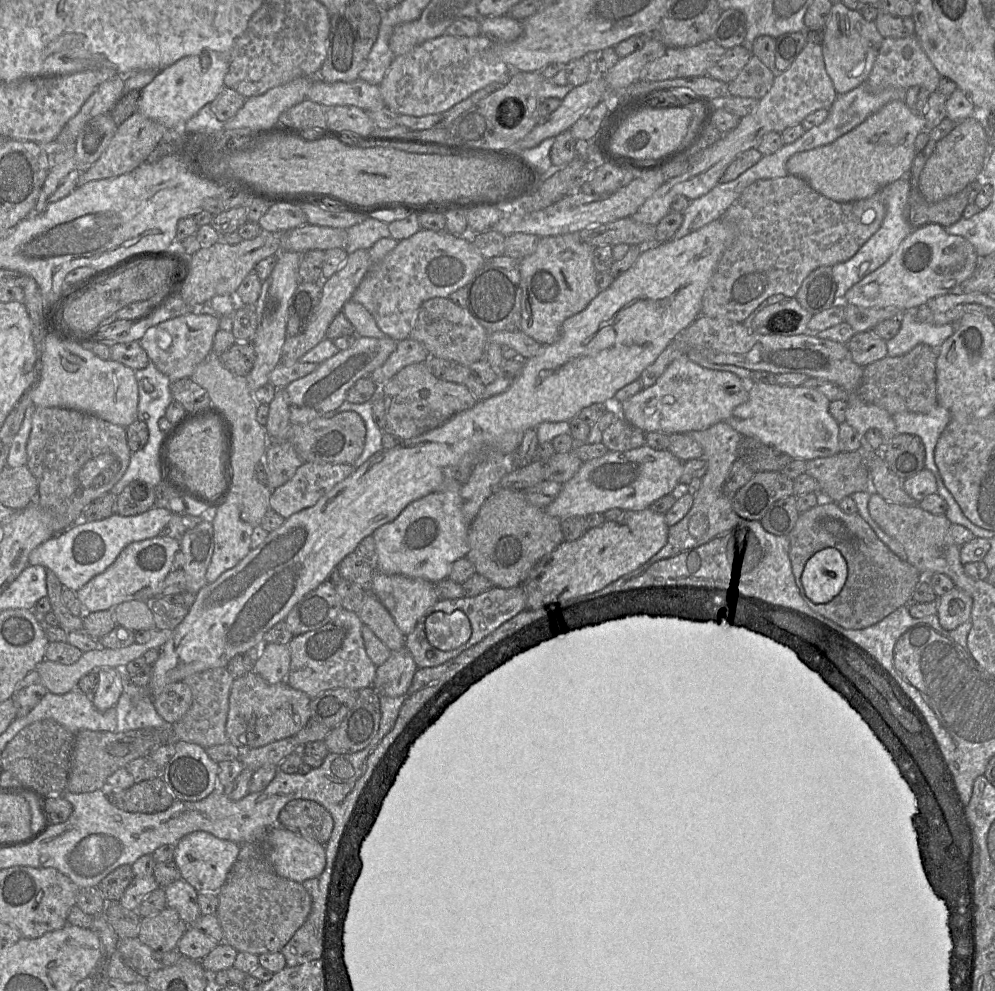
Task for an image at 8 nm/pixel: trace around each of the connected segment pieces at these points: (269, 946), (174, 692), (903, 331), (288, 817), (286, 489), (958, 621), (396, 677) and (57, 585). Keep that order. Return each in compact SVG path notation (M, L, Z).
M274 871L232 873L226 884L217 891L219 899L216 916L223 930L225 943L238 952L256 955L280 952L295 932L304 924L312 909L312 898L302 883L281 877Z
M177 681L168 684L153 700L157 713L166 722L174 724L189 710L192 691L187 684Z
M917 309L902 311L899 316L899 332L894 338L886 341L887 356L902 356L919 344L928 345L938 355L944 341L953 334L955 323L937 326L920 322L916 317L916 311Z
M295 799L279 814L279 824L288 830L325 844L331 837L334 820L329 811L316 801Z
M305 462L289 481L271 491L269 508L287 519L294 513L314 506L354 470L351 464Z
M955 587L948 594L937 599L938 611L936 615L943 629L954 630L970 620L973 599L965 591Z
M405 648L392 651L389 658L377 666L372 687L379 695L403 695L417 670L413 657Z
M51 570L46 573L46 586L51 611L57 617L59 626L67 633L81 631L83 618L80 615L85 611L85 607L78 600L76 592L63 587Z

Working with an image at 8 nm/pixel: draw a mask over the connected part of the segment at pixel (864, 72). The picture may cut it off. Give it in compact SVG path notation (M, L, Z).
M842 3L832 5L825 24L822 42L826 71L838 94L851 91L866 82L884 37L879 33L874 21L867 21L857 10L850 10Z

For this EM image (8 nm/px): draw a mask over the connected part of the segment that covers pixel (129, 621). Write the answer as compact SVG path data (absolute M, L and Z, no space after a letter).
M131 600L113 608L117 626L132 631L155 629L153 614L146 601Z

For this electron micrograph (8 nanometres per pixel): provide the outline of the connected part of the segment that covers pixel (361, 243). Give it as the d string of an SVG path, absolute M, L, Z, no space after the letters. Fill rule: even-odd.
M368 217L347 229L346 252L351 254L359 249L369 249L381 238L389 238L388 224L380 218Z

